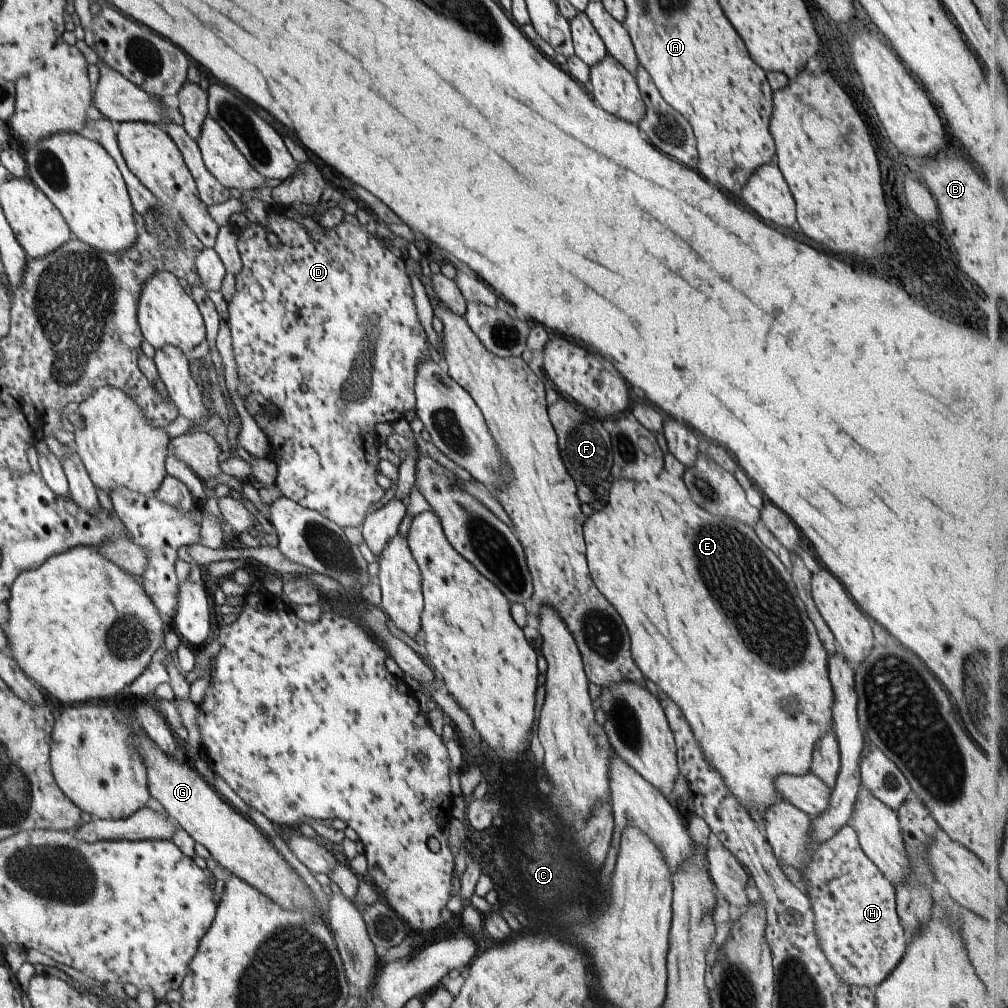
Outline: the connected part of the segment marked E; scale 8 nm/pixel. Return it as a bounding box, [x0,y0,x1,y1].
[583,470,835,816]

